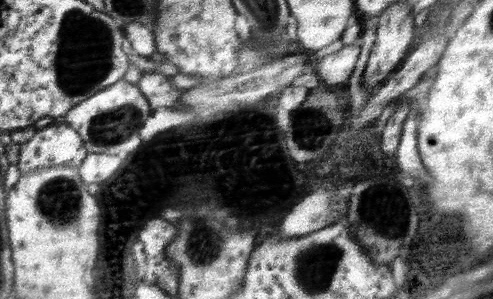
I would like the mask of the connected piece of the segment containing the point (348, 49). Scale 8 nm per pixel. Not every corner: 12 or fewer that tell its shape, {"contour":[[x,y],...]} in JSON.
{"contour":[[360,38],[324,56],[314,68],[320,82],[342,86],[352,76]]}

